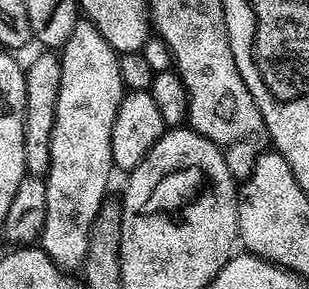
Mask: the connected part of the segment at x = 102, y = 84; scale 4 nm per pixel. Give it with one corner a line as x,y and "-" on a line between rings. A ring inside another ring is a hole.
87,17
77,18
74,33
70,33
59,56
62,81
58,89
58,105
50,141
50,165
46,176
46,221
38,243
62,269
76,269
88,258
90,229
94,225
101,203
109,194
108,182
112,179
112,171
114,172
112,161
114,117
118,113
118,105
124,100
126,88
120,72
120,55

